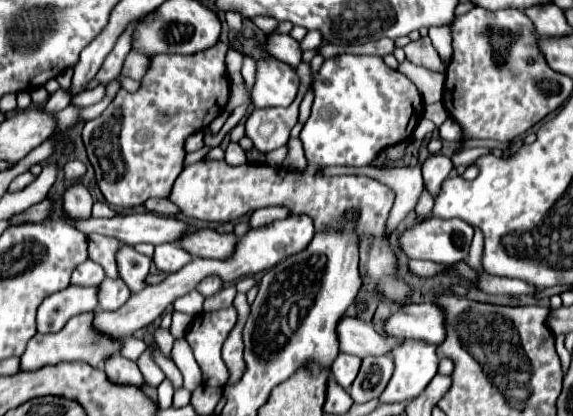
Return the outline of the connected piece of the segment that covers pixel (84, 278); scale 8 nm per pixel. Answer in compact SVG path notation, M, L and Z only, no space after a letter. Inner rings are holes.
M87 259L85 263L81 263L71 277L73 285L99 285L105 279L103 267L91 259Z

